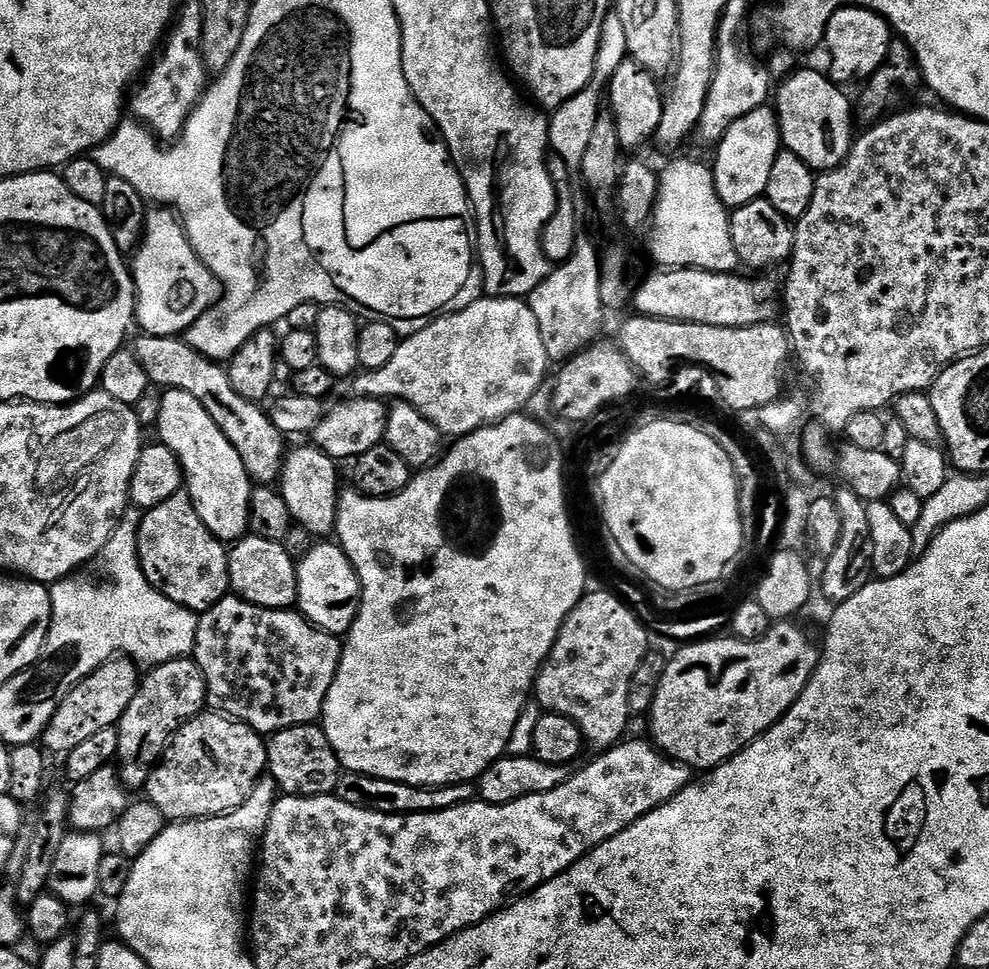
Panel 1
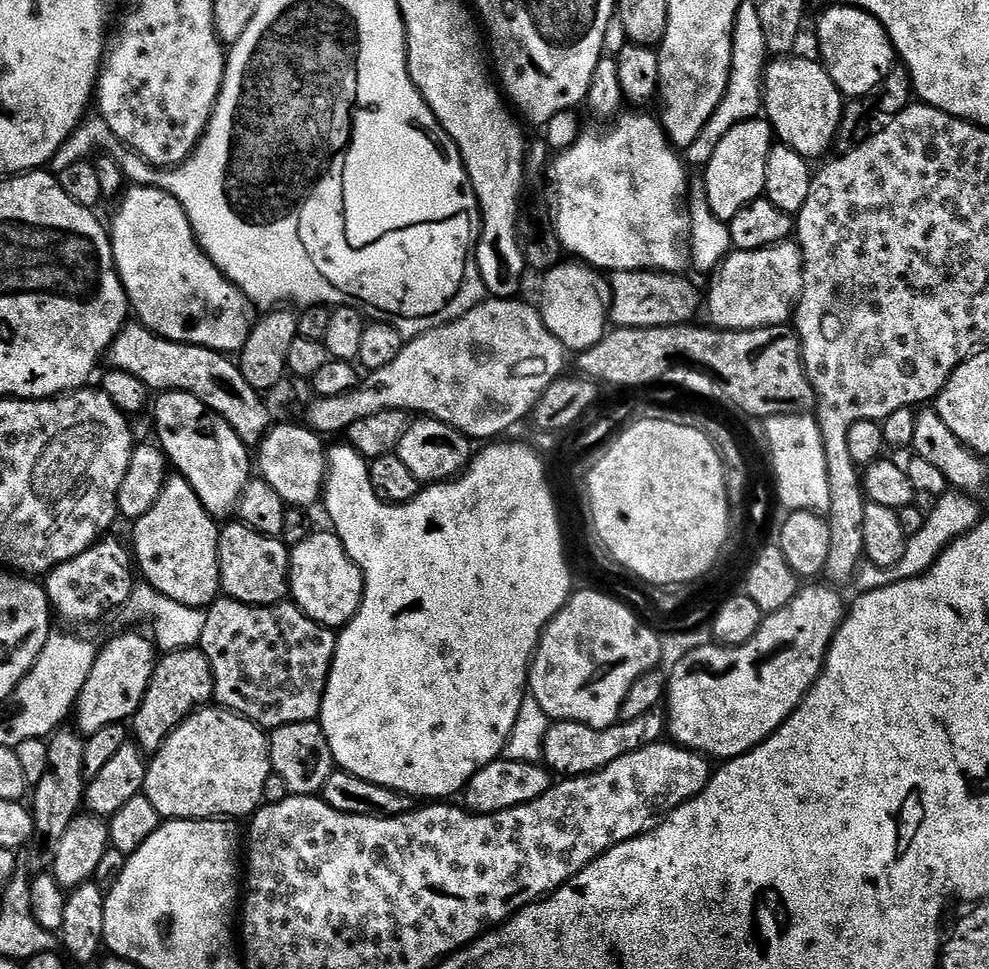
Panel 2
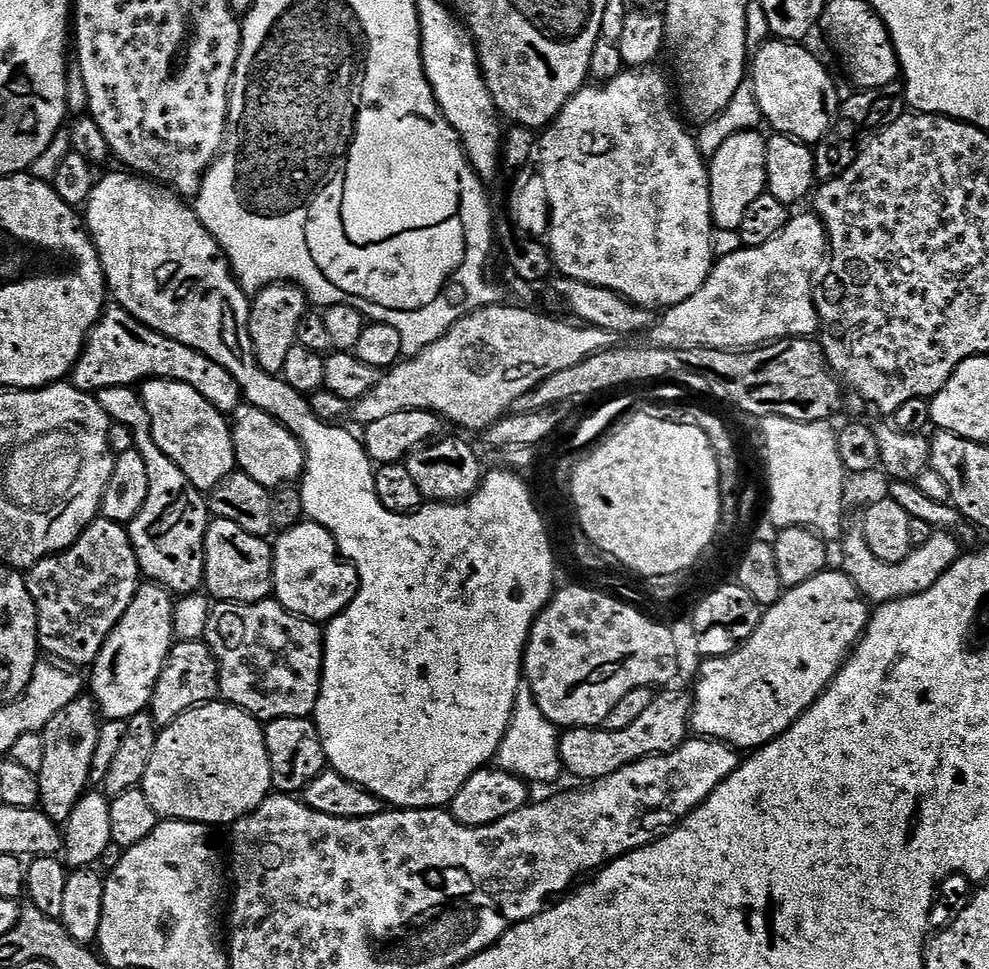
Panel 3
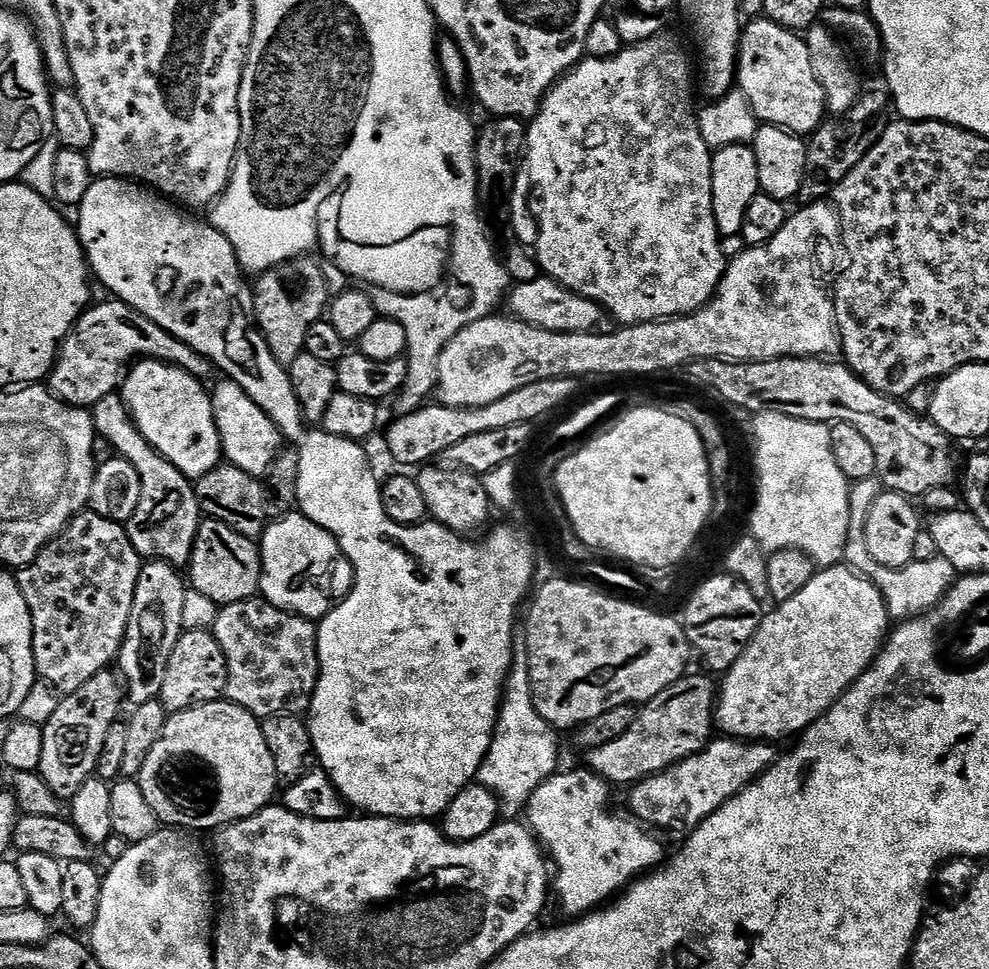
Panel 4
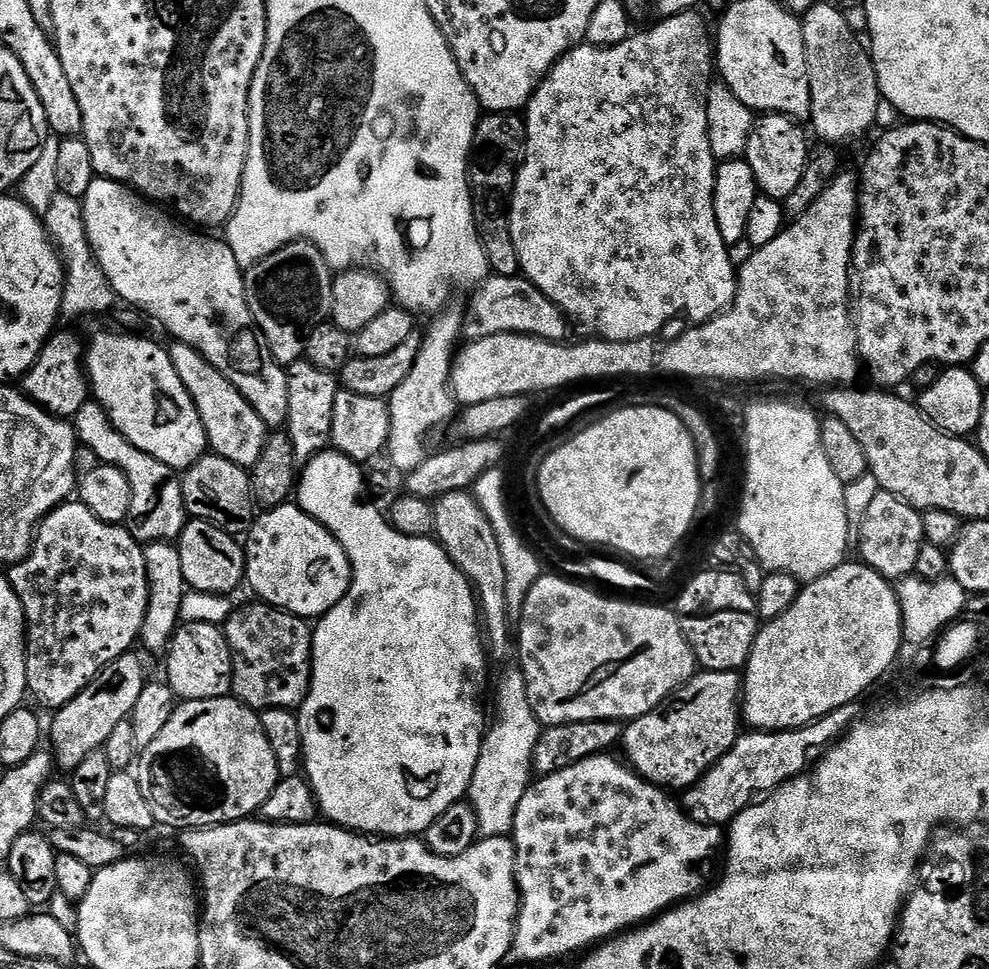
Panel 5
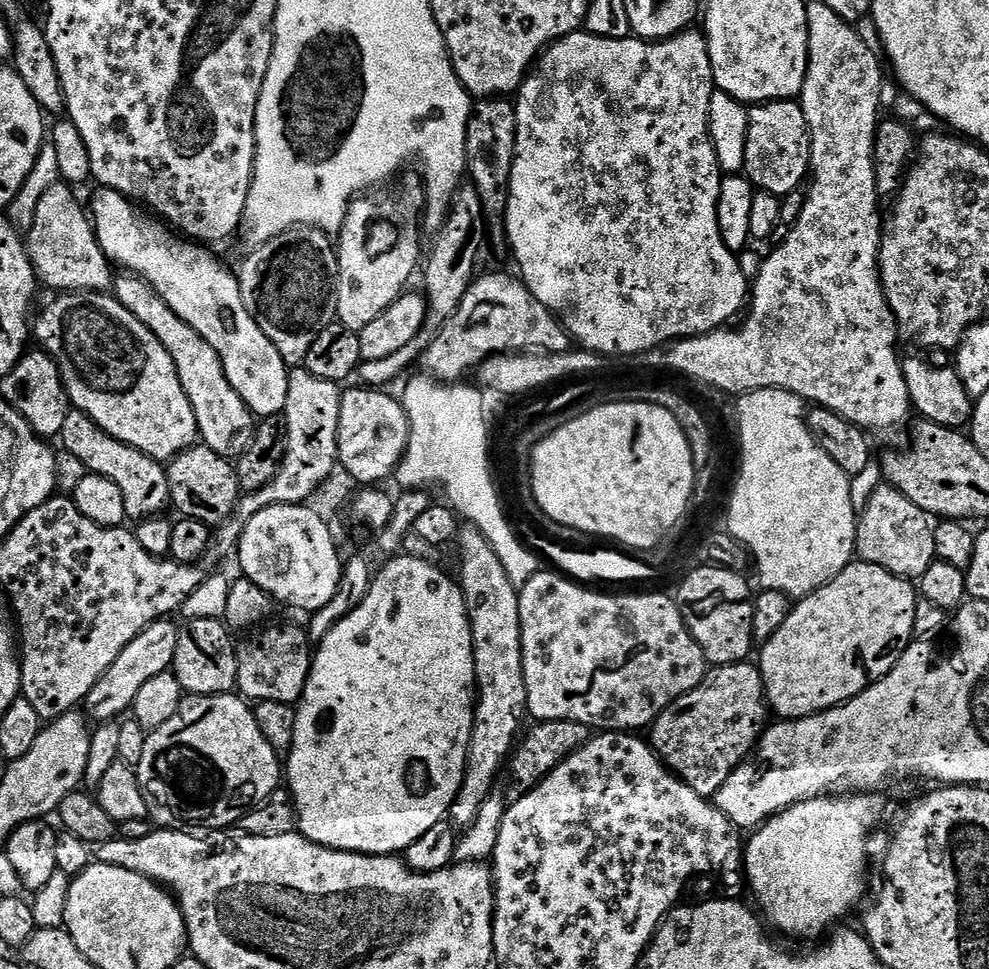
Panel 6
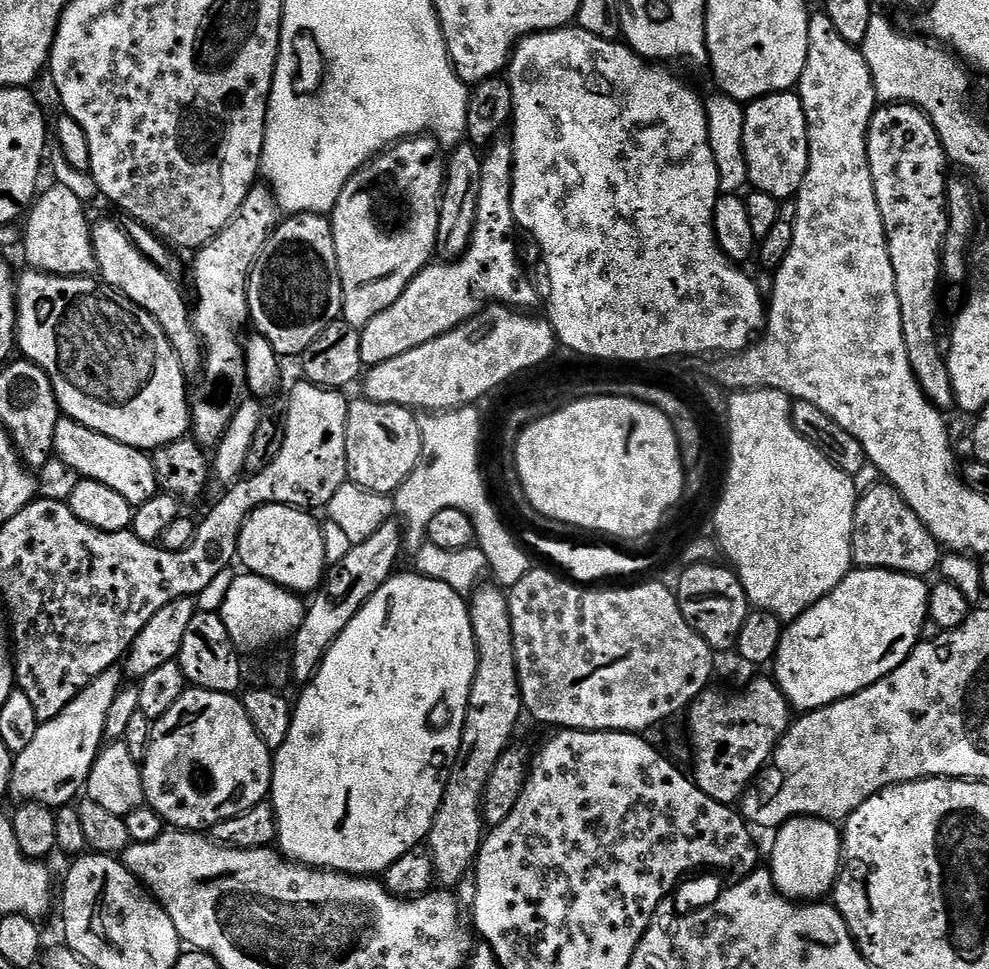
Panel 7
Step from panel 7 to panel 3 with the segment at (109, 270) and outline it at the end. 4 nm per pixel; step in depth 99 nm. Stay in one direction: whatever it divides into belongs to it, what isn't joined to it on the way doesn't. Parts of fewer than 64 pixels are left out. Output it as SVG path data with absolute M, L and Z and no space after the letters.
M251 406L237 408L234 419L230 427L239 471L254 478L254 482L266 486L269 490L276 490L303 477L304 448L300 445L300 439L290 429L279 424L270 414Z

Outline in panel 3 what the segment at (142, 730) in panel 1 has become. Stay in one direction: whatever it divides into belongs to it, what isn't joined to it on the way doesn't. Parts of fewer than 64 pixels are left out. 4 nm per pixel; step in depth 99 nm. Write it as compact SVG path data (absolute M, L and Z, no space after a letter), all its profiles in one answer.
M177 639L172 645L166 666L154 686L150 711L157 726L173 724L182 714L202 704L211 704L220 696L218 662L204 640Z

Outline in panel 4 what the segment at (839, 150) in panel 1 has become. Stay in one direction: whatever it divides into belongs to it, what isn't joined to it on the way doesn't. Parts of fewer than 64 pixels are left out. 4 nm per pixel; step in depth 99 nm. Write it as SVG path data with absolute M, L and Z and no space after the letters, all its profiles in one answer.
M759 18L752 25L743 29L740 38L740 51L736 58L736 79L741 88L743 99L752 108L752 114L761 125L776 124L801 138L811 137L812 133L825 123L826 94L814 74L814 66L810 58L807 43L797 33L783 28L780 24L767 18Z

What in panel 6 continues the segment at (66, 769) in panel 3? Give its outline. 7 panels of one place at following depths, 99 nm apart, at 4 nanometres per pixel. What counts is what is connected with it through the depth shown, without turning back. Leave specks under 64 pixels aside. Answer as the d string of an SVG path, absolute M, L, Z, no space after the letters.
M168 618L155 620L150 627L142 630L142 634L138 634L138 638L134 638L134 642L130 642L130 646L126 646L126 650L122 650L122 654L118 654L118 658L114 658L110 670L106 670L106 674L102 674L102 678L94 682L94 690L90 690L82 705L83 711L93 721L112 722L123 717L131 709L134 698L138 698L138 690L141 686L149 678L155 678L156 675L171 669L174 650L178 650L180 633L180 628L172 625L172 622Z

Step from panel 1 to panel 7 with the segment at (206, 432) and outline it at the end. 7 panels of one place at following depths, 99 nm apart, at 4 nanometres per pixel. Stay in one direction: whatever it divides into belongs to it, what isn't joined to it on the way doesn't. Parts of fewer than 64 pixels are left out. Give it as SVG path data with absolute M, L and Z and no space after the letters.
M25 270L18 276L16 286L16 342L18 352L23 359L31 364L36 364L50 378L54 386L56 401L60 404L60 411L63 415L72 420L82 422L82 426L90 426L90 430L98 430L98 434L106 434L106 438L114 438L126 446L134 446L141 450L155 450L165 448L176 440L183 440L190 432L190 388L184 385L186 373L182 370L180 359L176 351L170 346L162 326L146 310L142 310L130 298L111 288L110 285L101 282L91 276L52 276L50 273Z

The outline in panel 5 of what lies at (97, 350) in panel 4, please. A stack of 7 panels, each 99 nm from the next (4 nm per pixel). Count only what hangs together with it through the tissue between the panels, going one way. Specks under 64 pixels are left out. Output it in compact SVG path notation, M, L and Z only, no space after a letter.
M57 331L52 339L45 344L44 349L38 354L34 366L22 378L22 391L29 400L34 401L40 408L45 408L51 416L61 418L75 418L78 410L89 403L90 385L88 383L88 374L86 371L86 348L72 332Z

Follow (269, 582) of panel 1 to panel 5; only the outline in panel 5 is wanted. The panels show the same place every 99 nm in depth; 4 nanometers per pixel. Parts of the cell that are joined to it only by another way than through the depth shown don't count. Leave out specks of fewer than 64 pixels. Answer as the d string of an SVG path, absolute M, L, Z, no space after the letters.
M189 519L178 541L182 558L182 578L191 591L228 596L239 584L245 583L245 545L233 533L205 520Z

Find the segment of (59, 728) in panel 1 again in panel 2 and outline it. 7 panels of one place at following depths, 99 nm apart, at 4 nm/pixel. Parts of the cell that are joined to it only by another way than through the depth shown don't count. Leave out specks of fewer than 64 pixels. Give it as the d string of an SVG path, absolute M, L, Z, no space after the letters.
M124 632L97 651L96 661L74 709L75 727L81 736L87 738L98 734L98 730L106 730L106 726L111 724L124 724L140 709L158 659L155 643L147 635L144 636L136 632Z

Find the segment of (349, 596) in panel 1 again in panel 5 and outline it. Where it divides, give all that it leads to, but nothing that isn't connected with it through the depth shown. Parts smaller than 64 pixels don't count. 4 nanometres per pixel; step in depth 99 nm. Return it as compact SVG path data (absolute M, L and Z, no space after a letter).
M287 502L261 511L248 529L244 574L247 587L252 587L263 603L295 616L319 618L347 594L352 584L352 563L313 516Z

